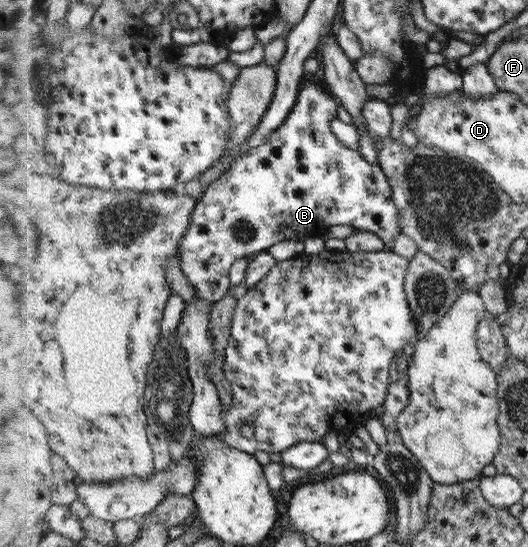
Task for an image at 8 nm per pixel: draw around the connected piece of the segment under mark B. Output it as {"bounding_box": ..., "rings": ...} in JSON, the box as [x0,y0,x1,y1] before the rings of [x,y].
{"bounding_box":[179,84,401,305],"rings":[[[314,84],[302,87],[292,111],[284,123],[270,133],[268,142],[238,157],[218,180],[205,187],[179,254],[182,269],[197,295],[215,305],[234,288],[231,280],[234,264],[250,254],[268,251],[277,242],[312,236],[326,237],[333,226],[340,225],[377,234],[384,244],[400,235],[401,216],[398,215],[393,190],[382,166],[370,164],[360,151],[347,147],[332,131],[330,122],[334,118],[337,118],[337,101],[333,96]]]}

